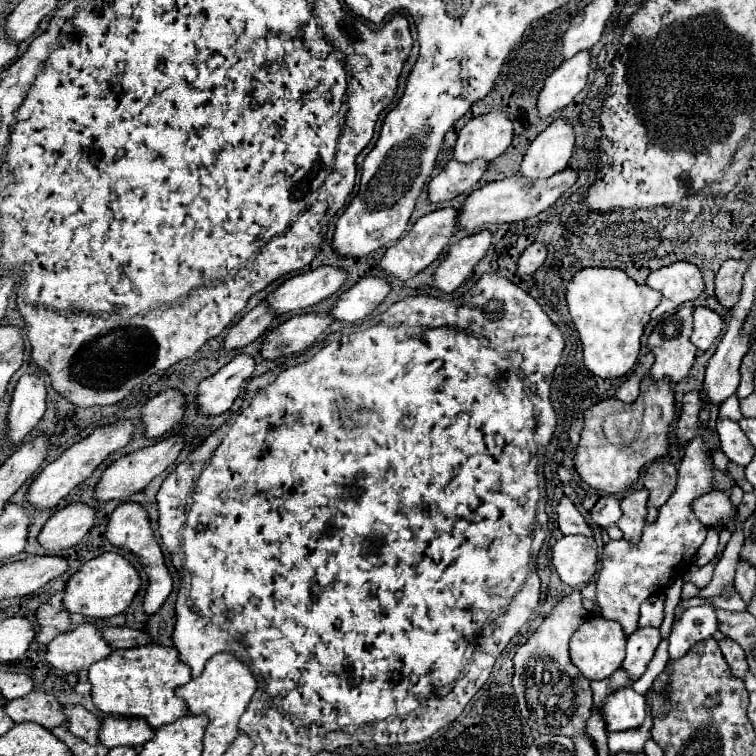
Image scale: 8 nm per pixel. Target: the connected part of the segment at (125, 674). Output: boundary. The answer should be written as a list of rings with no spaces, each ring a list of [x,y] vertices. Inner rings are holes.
[[[147,644],[127,650],[113,650],[105,660],[89,668],[89,682],[93,684],[93,704],[105,712],[125,718],[143,718],[151,728],[159,728],[189,714],[185,702],[175,696],[175,688],[191,680],[191,668],[179,660],[175,648]]]

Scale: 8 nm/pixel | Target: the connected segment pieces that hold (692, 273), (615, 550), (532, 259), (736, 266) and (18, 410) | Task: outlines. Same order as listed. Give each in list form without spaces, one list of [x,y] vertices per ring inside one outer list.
[[[673,262],[647,276],[647,286],[663,294],[661,304],[651,312],[651,318],[659,318],[665,312],[675,312],[679,304],[695,300],[703,290],[703,276],[691,262]]]
[[[695,438],[687,446],[685,458],[681,460],[679,480],[673,496],[661,506],[657,520],[653,524],[645,524],[641,540],[637,544],[629,544],[625,540],[609,540],[605,544],[597,578],[597,604],[601,606],[603,618],[615,620],[623,626],[625,636],[631,636],[639,628],[637,622],[641,602],[651,594],[661,592],[671,578],[683,576],[683,572],[691,566],[697,548],[705,542],[707,528],[691,512],[691,500],[707,494],[711,486],[711,460],[703,452],[703,440]]]
[[[539,242],[531,244],[523,252],[523,256],[519,256],[519,260],[517,260],[517,274],[519,276],[535,274],[535,270],[545,262],[545,258],[547,258],[547,248],[543,244],[539,244]]]
[[[725,260],[715,276],[715,294],[721,306],[731,310],[741,294],[743,274],[747,264],[743,260]]]
[[[23,374],[15,386],[7,414],[7,446],[17,446],[39,424],[45,414],[47,388],[41,376]]]

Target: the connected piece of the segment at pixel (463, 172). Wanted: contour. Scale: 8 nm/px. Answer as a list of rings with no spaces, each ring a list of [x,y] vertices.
[[[451,160],[445,164],[445,168],[431,178],[427,186],[427,196],[431,202],[439,204],[445,200],[453,200],[455,196],[473,190],[473,186],[479,182],[487,168],[485,160],[473,160],[469,164],[461,164],[457,160]]]

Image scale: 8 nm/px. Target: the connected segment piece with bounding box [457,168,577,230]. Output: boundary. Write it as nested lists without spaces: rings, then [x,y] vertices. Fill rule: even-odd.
[[[565,168],[563,172],[543,178],[543,180],[525,180],[523,176],[509,176],[497,182],[489,182],[487,186],[471,192],[467,196],[467,202],[457,214],[457,228],[459,230],[475,230],[483,228],[487,224],[503,224],[503,222],[519,222],[537,216],[539,212],[547,210],[555,200],[573,184],[577,182],[577,174],[571,168]]]

